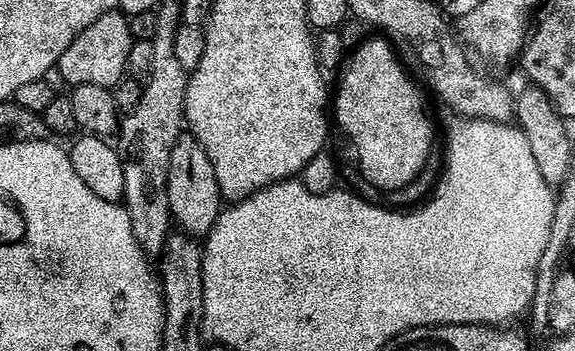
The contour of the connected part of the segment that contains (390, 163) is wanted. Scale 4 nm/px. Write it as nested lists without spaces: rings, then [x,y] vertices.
[[[376,37],[380,38],[368,38],[353,54],[351,51],[339,75],[340,87],[334,90],[334,122],[352,141],[361,176],[370,185],[391,192],[410,184],[422,172],[434,142],[432,122],[415,80],[407,74],[393,43],[387,37]]]

